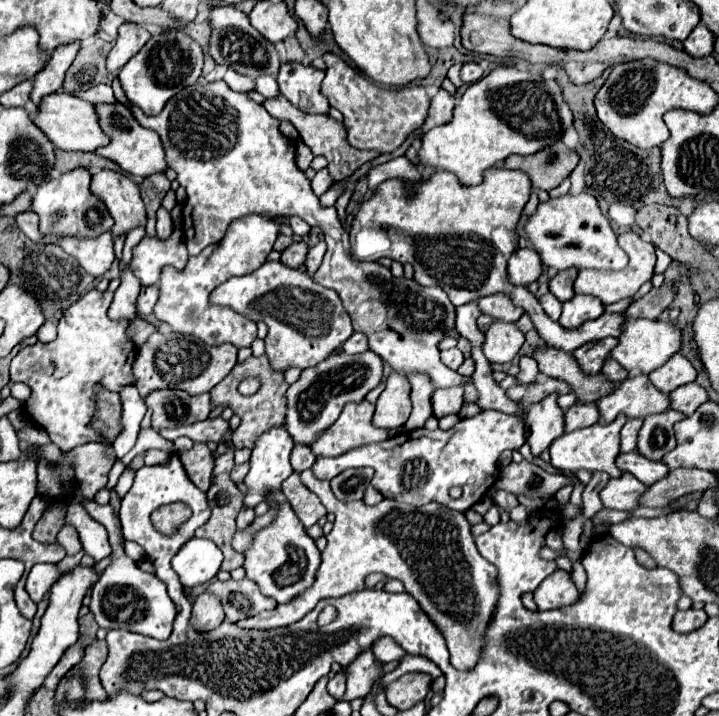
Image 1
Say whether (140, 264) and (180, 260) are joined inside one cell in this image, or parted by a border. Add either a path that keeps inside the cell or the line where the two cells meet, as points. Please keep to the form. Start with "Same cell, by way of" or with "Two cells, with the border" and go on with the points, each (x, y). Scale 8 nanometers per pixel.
Same cell, by way of (153, 256)

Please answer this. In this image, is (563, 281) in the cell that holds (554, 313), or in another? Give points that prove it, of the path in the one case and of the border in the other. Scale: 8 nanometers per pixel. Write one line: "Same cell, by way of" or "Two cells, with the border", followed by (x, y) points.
Two cells, with the border (548, 290), (552, 294), (554, 294), (554, 296), (556, 296), (556, 298), (558, 298), (560, 302), (563, 303)

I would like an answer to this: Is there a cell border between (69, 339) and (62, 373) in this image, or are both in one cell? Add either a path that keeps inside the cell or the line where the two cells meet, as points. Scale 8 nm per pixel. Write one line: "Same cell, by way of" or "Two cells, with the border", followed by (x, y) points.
Same cell, by way of (59, 356)

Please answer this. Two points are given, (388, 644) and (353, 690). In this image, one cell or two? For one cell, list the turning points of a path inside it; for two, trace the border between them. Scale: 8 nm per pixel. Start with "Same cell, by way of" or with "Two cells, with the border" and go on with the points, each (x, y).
Two cells, with the border (372, 651), (377, 656), (377, 659), (381, 661), (381, 663), (389, 663), (393, 661), (397, 661), (400, 663)

